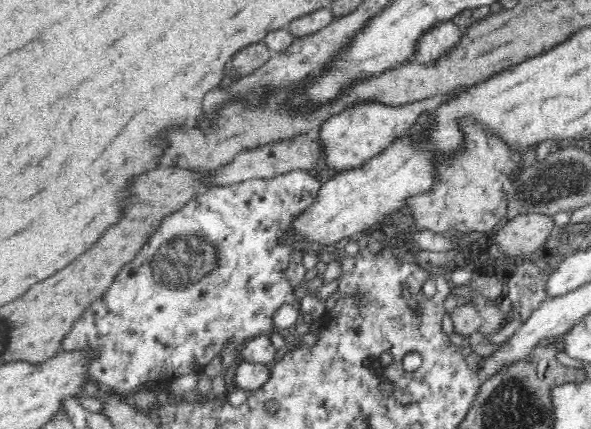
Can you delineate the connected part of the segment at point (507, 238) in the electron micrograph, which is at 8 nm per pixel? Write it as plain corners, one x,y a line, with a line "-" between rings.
523,212
507,220
506,224
495,235
494,242
500,247
500,255
505,258
504,261
512,262
516,259
514,257
519,257
520,262
523,257
544,245
556,228
557,224
555,223
553,215
540,212

